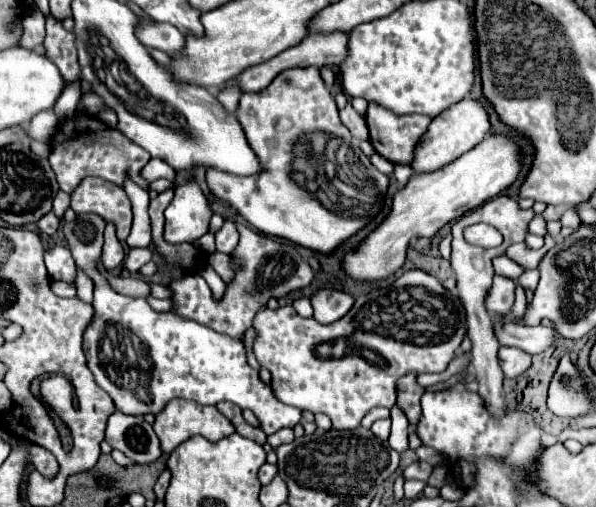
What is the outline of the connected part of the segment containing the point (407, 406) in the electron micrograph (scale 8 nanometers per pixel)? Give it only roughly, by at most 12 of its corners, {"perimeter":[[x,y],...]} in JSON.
{"perimeter":[[405,373],[397,381],[397,407],[417,431],[419,399],[427,387],[419,373]]}

